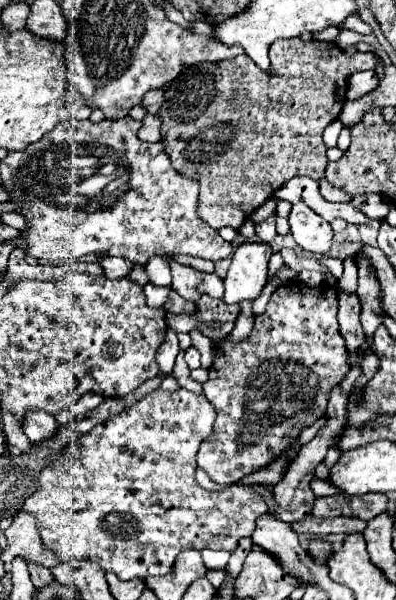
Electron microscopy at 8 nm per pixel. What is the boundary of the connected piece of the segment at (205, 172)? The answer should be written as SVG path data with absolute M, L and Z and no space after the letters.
M293 38L283 44L297 44L295 58L291 52L283 54L283 76L259 72L253 88L245 88L243 84L237 86L231 80L217 82L217 64L205 64L203 68L193 66L187 78L177 78L167 88L165 104L159 112L163 122L161 140L167 144L167 156L171 158L173 168L199 182L197 216L215 230L223 226L239 228L265 200L295 176L309 176L313 180L325 178L327 146L323 144L323 130L337 120L343 110L347 80L355 72L375 68L373 54L355 52L349 56L333 42L303 42Z

